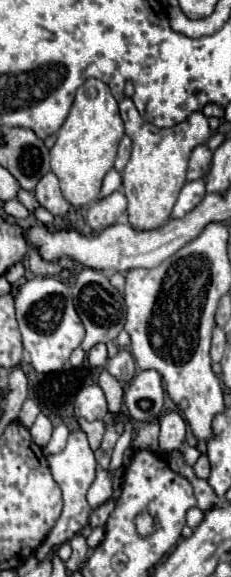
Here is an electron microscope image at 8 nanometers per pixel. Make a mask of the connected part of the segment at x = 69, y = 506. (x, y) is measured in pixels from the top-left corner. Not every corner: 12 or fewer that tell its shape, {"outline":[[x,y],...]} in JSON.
{"outline":[[81,430],[67,448],[47,454],[63,492],[63,512],[39,560],[87,526],[93,508],[87,490],[97,474],[93,450]]}

